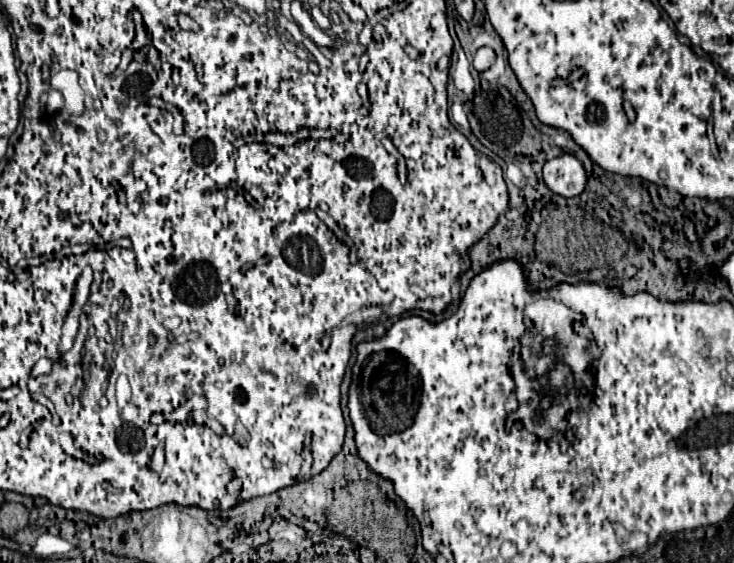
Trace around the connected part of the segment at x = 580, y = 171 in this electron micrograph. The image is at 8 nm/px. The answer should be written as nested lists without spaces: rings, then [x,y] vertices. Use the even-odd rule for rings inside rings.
[[[561,155],[545,163],[543,181],[553,193],[561,197],[575,197],[585,189],[587,175],[577,157]]]

